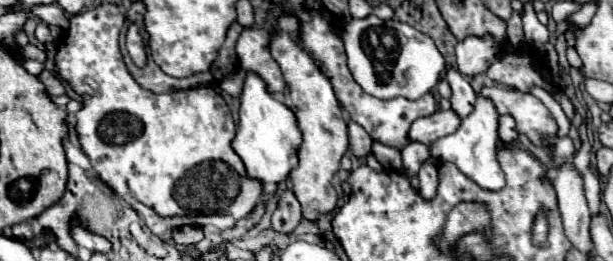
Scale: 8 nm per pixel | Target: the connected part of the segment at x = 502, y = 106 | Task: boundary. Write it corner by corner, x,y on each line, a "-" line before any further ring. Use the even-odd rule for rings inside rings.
485,87
481,93
489,97
501,115
509,113
513,115
517,123
517,131
527,135
535,145
543,147
541,135
555,135
557,123
549,109
535,99
531,93
521,93
515,89
503,89
503,87

